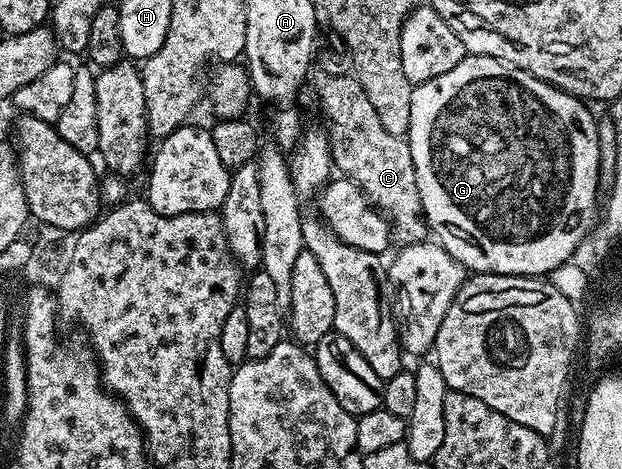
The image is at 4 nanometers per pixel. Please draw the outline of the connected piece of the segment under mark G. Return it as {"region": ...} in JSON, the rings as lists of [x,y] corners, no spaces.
{"region":[[[468,57],[461,61],[461,65],[457,69],[453,69],[449,75],[437,77],[433,83],[420,83],[417,89],[411,92],[411,108],[409,109],[409,129],[405,136],[409,149],[413,153],[413,165],[417,173],[417,187],[421,193],[421,201],[423,202],[423,214],[425,216],[426,226],[431,227],[431,231],[438,244],[443,246],[453,258],[460,263],[468,272],[484,271],[487,275],[543,275],[550,276],[551,271],[572,262],[576,258],[575,250],[583,243],[583,238],[587,235],[587,230],[595,223],[595,206],[599,203],[601,190],[598,181],[599,167],[599,150],[601,141],[599,141],[599,127],[595,124],[595,119],[591,116],[591,111],[586,102],[580,99],[578,95],[570,95],[567,91],[562,91],[559,87],[554,87],[551,83],[540,83],[537,77],[528,75],[519,70],[518,67],[503,64],[499,59],[485,59],[482,57]]]}

